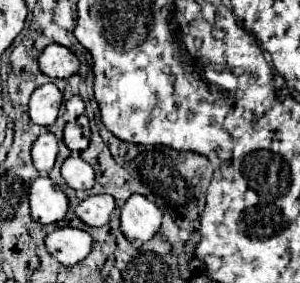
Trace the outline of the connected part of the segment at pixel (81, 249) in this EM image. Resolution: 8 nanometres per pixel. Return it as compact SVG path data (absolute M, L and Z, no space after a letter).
M55 228L45 238L47 252L65 266L75 266L81 262L93 246L93 238L77 228Z

